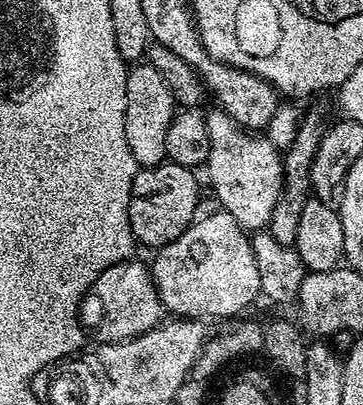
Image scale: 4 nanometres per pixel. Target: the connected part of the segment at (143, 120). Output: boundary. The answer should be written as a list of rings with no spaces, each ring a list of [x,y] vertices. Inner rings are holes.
[[[135,63],[127,70],[125,79],[125,143],[133,155],[136,166],[148,169],[168,160],[165,137],[177,112],[169,86],[157,68],[148,63]]]

